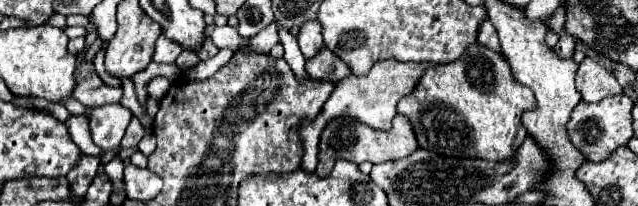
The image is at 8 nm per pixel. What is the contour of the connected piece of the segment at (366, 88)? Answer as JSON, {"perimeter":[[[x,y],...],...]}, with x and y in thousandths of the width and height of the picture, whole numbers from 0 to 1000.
{"perimeter":[[[600,291],[591,301],[588,330],[572,369],[544,369],[541,388],[531,388],[525,408],[522,456],[509,495],[506,534],[491,583],[475,583],[469,621],[469,670],[475,699],[475,816],[481,835],[491,835],[500,786],[500,660],[509,631],[509,612],[528,573],[553,573],[566,602],[575,602],[588,631],[610,631],[613,583],[622,553],[622,495],[647,437],[647,408],[660,379],[660,350],[666,350],[672,311],[654,311],[654,301],[622,301],[622,291]]]}

